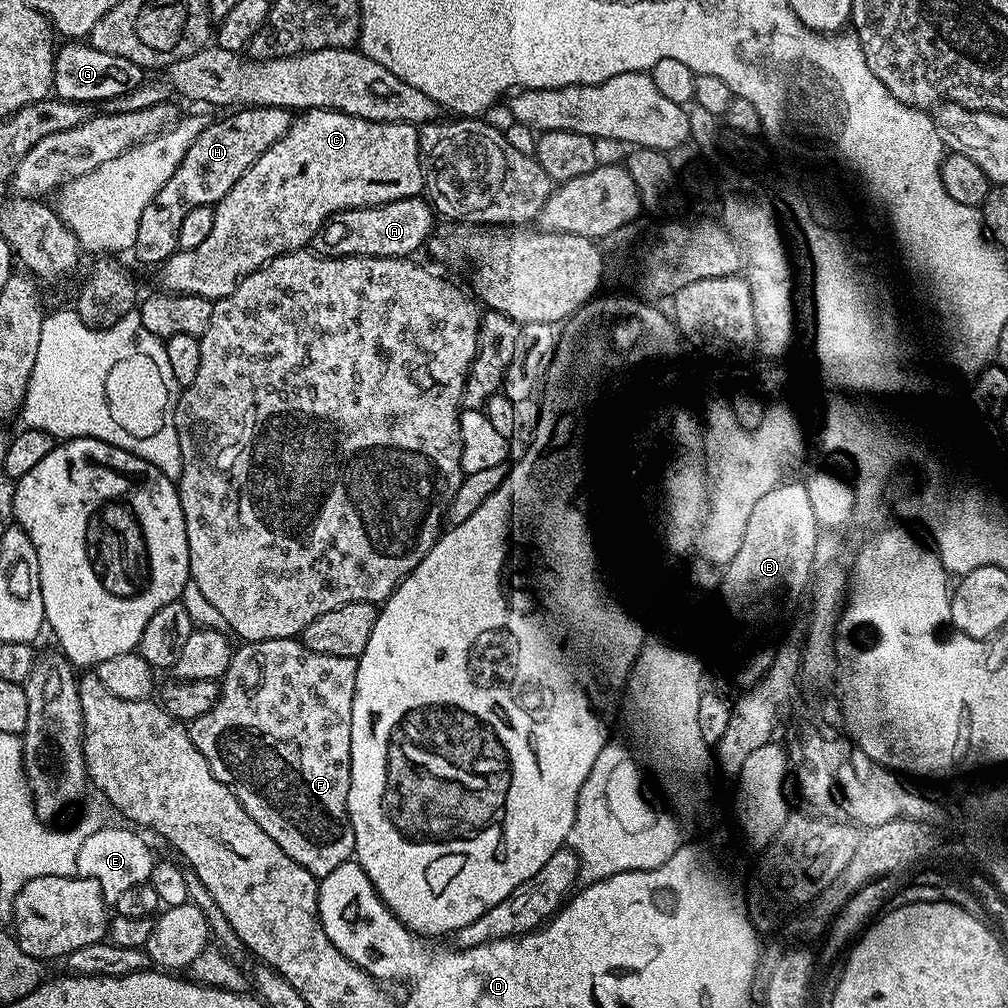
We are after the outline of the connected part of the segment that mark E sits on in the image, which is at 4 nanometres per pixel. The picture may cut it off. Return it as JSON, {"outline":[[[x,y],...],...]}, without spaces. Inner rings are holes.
{"outline":[[[100,828],[89,831],[76,859],[76,872],[86,880],[96,880],[105,901],[114,902],[130,886],[146,884],[152,878],[154,855],[144,845],[139,831],[128,828]],[[136,831],[136,832],[131,832]]]}

